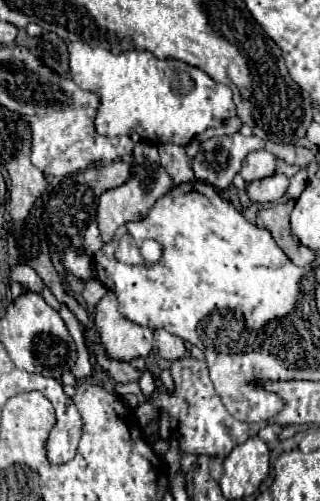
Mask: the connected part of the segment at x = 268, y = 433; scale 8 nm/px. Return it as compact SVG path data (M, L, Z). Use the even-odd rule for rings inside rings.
M273 423L273 425L267 425L267 427L263 427L263 429L259 431L259 437L261 437L263 441L267 441L269 445L273 445L273 443L277 441L279 433L281 433L281 427Z

